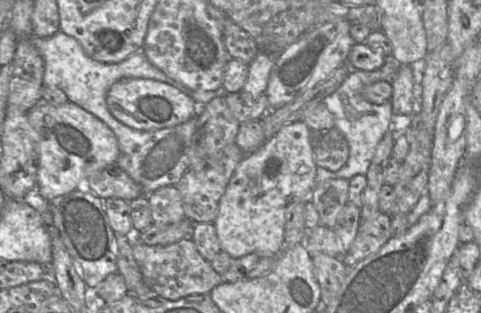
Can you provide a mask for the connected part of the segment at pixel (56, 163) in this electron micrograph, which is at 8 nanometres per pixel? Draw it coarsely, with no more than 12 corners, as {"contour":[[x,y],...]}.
{"contour":[[70,101],[27,111],[49,202],[116,165],[114,132]]}

